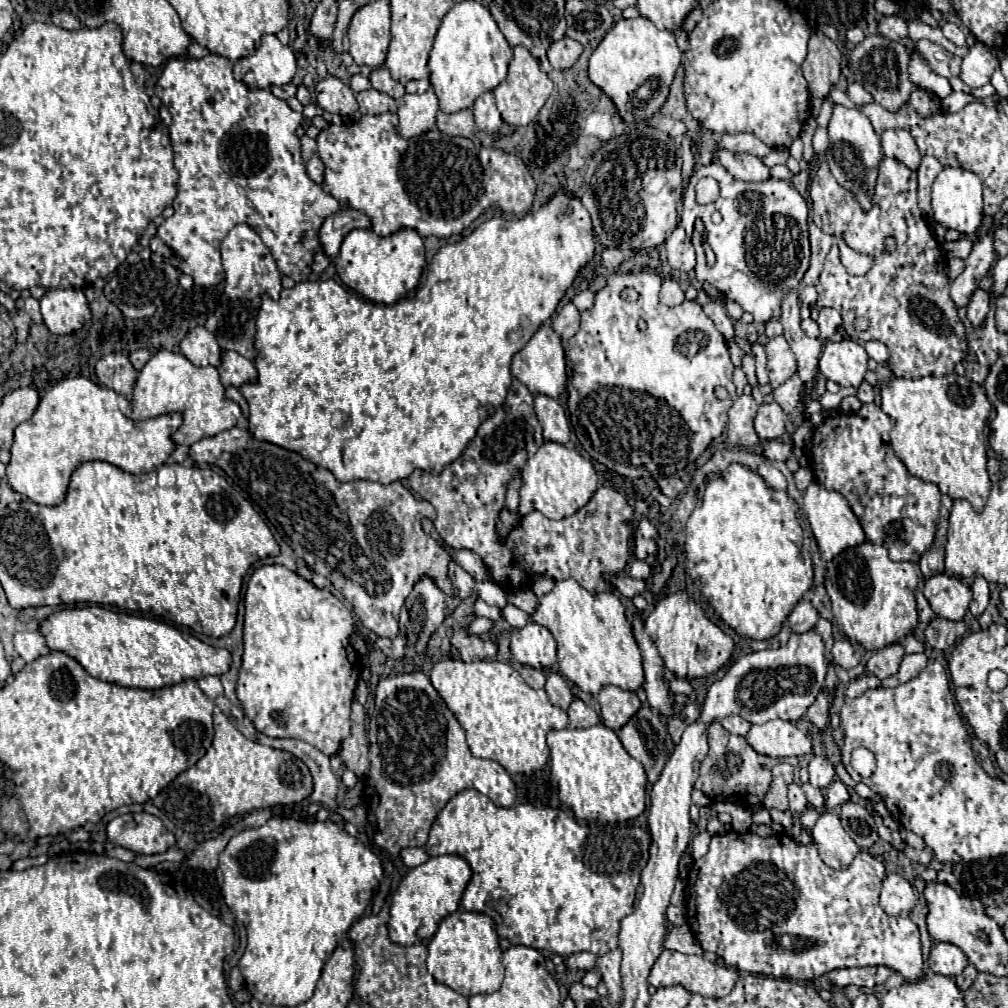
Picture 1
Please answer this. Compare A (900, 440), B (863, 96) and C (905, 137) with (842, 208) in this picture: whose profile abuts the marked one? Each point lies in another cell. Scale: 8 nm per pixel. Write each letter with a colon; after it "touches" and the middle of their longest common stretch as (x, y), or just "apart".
A: touches (921, 377)
B: apart
C: touches (900, 161)

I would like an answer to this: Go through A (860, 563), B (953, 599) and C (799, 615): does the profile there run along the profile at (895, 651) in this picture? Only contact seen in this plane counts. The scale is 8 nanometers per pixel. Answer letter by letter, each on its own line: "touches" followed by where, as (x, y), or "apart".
A: touches (885, 645)
B: apart
C: apart

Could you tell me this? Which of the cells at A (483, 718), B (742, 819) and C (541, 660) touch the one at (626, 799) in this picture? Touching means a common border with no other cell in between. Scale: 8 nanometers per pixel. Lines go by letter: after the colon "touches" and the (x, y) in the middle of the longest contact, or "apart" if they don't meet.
A: touches (546, 739)
B: apart
C: apart

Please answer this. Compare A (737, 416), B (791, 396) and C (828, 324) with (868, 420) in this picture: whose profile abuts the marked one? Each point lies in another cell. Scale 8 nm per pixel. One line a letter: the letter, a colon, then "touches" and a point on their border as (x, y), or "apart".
A: apart
B: apart
C: apart

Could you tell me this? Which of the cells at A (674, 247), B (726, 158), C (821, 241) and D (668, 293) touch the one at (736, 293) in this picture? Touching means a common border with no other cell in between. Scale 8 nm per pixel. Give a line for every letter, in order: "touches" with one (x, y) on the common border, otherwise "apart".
A: touches (696, 257)
B: touches (739, 178)
C: touches (810, 252)
D: apart

